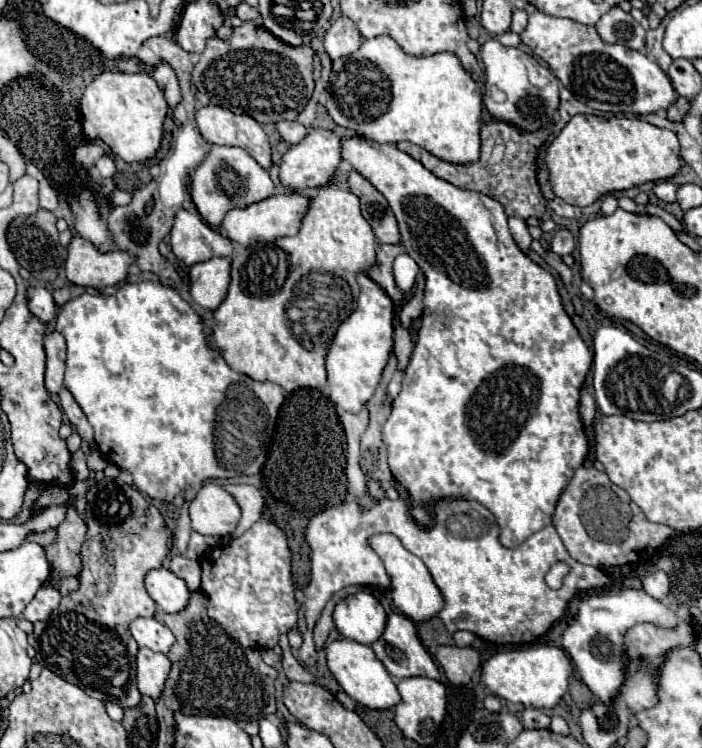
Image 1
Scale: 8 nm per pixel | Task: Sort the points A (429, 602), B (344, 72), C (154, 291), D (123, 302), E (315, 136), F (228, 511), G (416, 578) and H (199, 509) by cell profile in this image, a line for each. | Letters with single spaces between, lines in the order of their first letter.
A G
B
C D
E
F H

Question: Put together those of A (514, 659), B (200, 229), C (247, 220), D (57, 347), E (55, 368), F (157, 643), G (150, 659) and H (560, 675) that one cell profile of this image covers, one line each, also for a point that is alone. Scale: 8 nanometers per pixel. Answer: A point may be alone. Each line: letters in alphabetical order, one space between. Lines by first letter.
A H
B
C
D E
F
G

